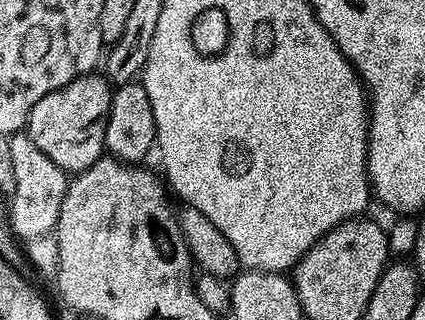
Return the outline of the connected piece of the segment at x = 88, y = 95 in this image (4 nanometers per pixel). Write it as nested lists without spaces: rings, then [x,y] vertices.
[[[92,71],[85,77],[78,77],[65,87],[45,95],[37,107],[27,116],[25,132],[40,151],[45,151],[63,172],[74,175],[93,167],[105,153],[105,127],[109,119],[109,107],[113,86],[106,76]]]

